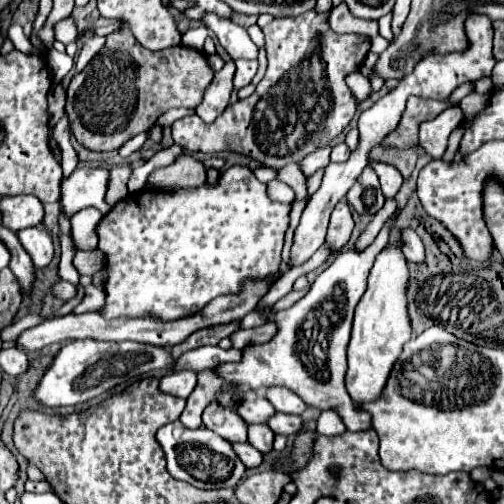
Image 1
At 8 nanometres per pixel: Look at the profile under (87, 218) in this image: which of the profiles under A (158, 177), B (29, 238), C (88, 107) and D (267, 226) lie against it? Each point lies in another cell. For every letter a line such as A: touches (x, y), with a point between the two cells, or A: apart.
A: apart
B: apart
C: apart
D: touches (97, 232)

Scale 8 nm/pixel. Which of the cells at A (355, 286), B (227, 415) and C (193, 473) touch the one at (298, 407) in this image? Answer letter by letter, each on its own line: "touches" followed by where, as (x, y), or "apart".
A: touches (290, 390)
B: apart
C: apart

